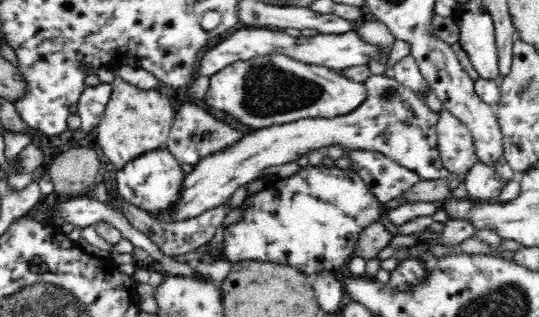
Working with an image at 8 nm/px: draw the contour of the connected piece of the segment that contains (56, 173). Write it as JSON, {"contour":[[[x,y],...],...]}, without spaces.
{"contour":[[[66,144],[63,152],[49,163],[47,171],[55,191],[78,196],[97,181],[99,167],[101,163],[93,148]]]}

